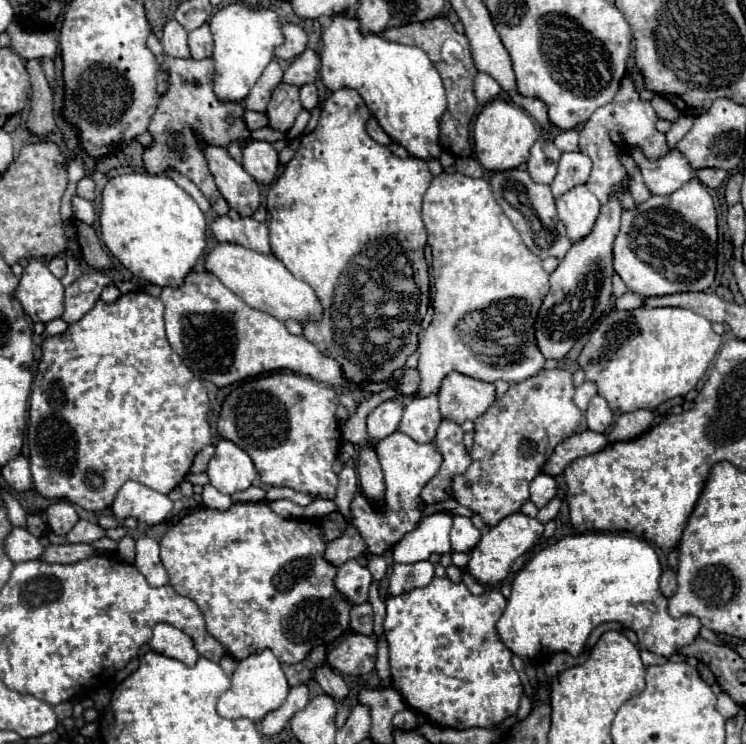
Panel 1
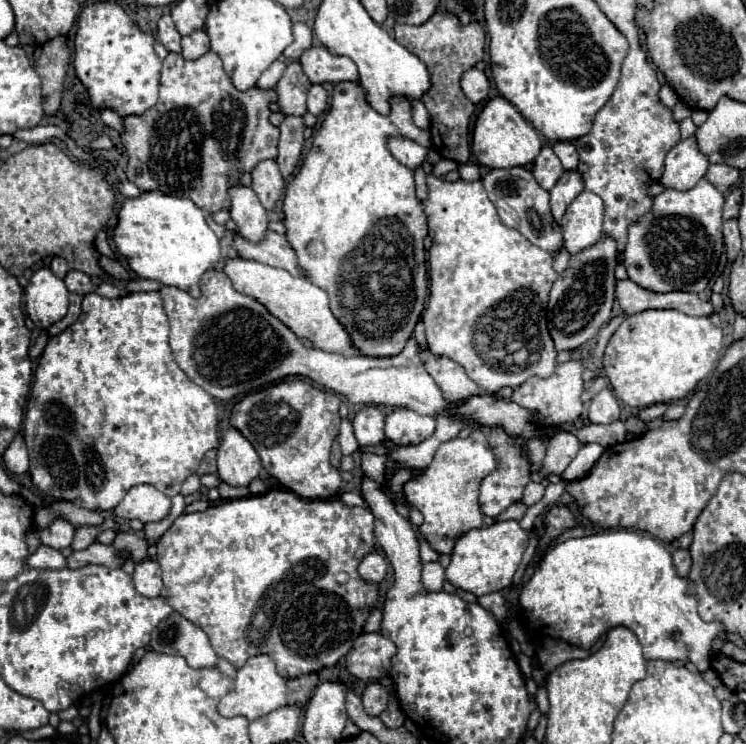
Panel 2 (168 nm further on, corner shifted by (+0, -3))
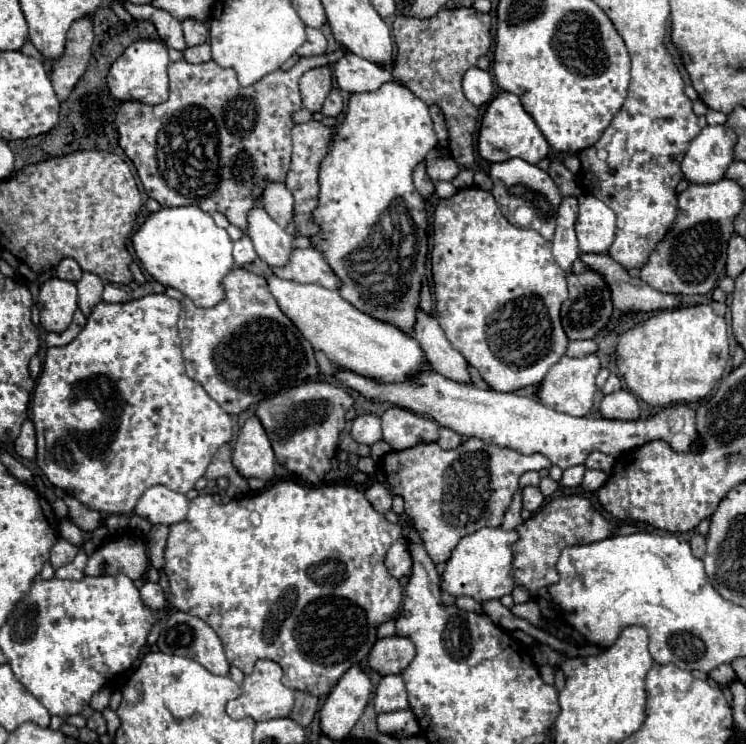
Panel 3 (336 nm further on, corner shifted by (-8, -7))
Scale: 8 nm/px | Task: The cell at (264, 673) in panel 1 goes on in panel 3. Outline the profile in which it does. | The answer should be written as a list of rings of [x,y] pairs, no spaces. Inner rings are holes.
[[[257,660],[255,670],[251,674],[247,674],[243,680],[243,688],[241,688],[243,694],[227,704],[227,714],[235,720],[251,716],[257,722],[273,720],[273,718],[287,718],[293,708],[293,690],[281,682],[281,676],[283,676],[283,670],[277,662]]]

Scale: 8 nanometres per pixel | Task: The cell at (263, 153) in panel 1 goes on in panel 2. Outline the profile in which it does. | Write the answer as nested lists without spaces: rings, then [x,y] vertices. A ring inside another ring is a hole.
[[[263,160],[263,162],[259,162],[251,170],[251,176],[253,176],[251,188],[259,196],[261,204],[267,210],[273,210],[277,200],[283,196],[283,190],[285,190],[285,180],[281,176],[281,170],[279,170],[277,162],[275,160]]]

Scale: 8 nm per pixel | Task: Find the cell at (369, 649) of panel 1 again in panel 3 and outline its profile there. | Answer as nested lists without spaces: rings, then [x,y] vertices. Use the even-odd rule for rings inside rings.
[[[405,636],[381,638],[369,652],[369,666],[379,674],[397,674],[415,658],[415,644]]]

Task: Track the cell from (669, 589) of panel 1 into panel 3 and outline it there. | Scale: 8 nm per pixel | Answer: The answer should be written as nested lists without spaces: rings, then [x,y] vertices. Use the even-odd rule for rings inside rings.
[[[693,534],[691,536],[691,548],[693,548],[693,554],[697,556],[697,558],[703,558],[705,556],[705,536],[703,534]]]

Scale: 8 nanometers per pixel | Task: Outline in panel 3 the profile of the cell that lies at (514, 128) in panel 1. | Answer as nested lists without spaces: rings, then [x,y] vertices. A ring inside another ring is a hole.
[[[511,92],[497,94],[491,100],[491,104],[487,106],[483,120],[481,120],[481,128],[479,128],[477,150],[479,150],[479,156],[485,158],[487,162],[505,162],[509,158],[519,156],[529,164],[537,164],[549,156],[549,144],[547,144],[543,132],[531,118],[531,114],[523,108],[519,96],[515,96]]]

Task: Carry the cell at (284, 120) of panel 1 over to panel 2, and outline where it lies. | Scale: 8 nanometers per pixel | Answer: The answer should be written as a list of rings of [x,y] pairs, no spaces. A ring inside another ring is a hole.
[[[291,62],[287,66],[287,70],[283,72],[279,84],[277,84],[277,104],[281,108],[281,112],[285,116],[303,116],[307,112],[307,106],[305,106],[305,100],[307,100],[307,92],[309,92],[309,86],[311,82],[305,78],[303,70],[301,70],[301,64],[299,62]]]

